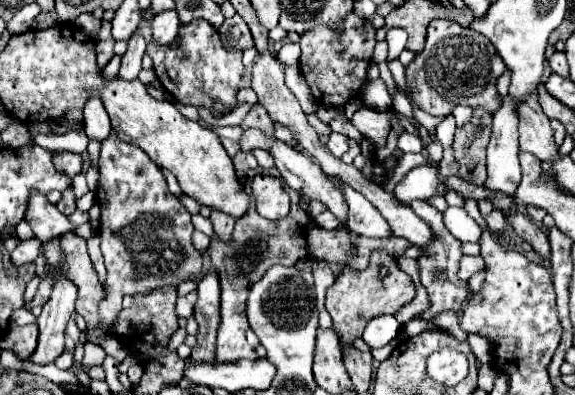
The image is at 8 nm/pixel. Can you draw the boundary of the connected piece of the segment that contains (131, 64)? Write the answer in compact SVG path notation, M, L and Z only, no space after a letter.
M133 34L129 40L129 48L123 54L123 62L121 62L121 70L119 76L123 76L125 80L133 80L137 78L137 74L141 72L141 58L145 54L145 38L139 34Z

